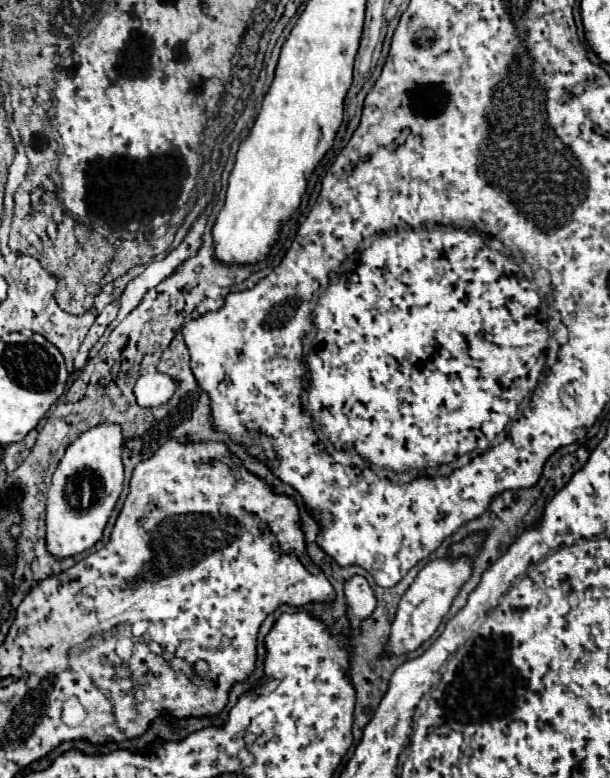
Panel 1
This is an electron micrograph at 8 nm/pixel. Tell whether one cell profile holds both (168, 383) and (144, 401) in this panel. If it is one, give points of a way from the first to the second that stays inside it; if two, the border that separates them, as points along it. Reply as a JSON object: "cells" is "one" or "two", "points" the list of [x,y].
{"cells":"one","points":[[153,395]]}

